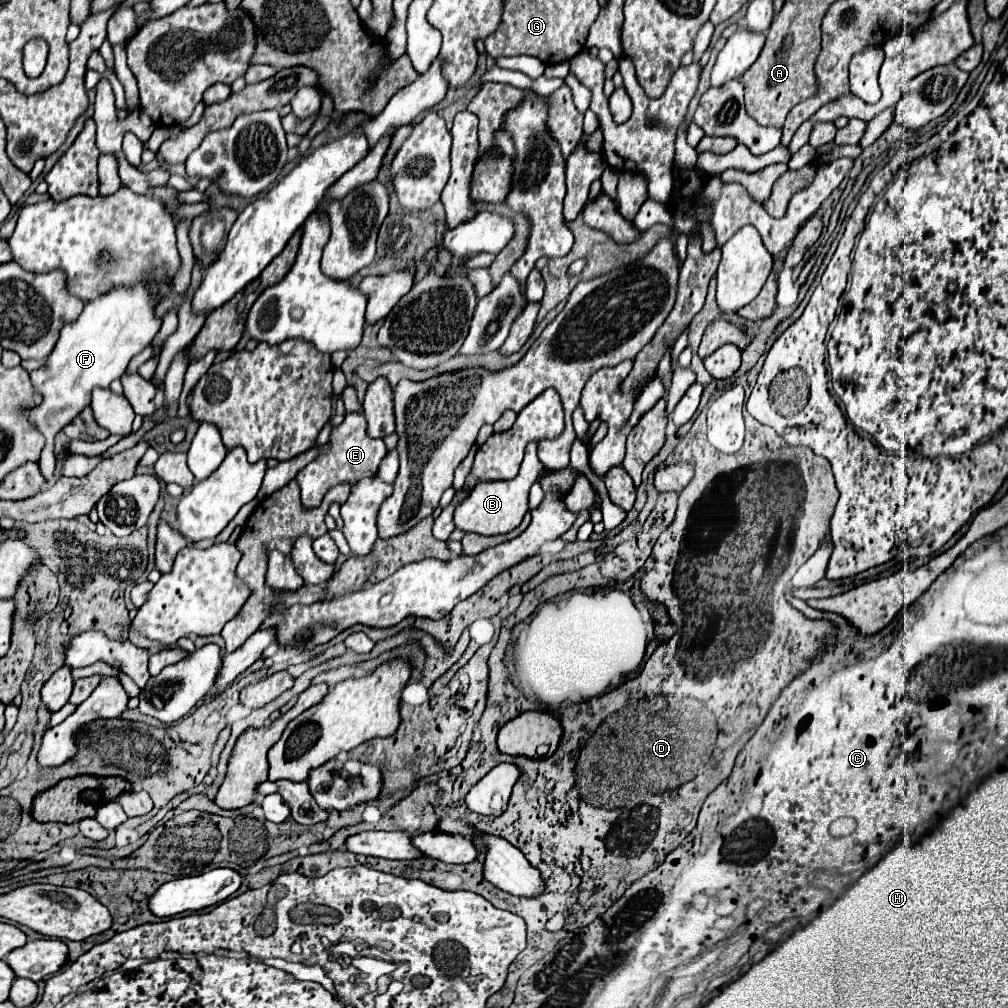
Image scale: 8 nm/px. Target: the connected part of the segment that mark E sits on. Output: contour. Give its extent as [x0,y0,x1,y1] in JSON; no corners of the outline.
[295,412,387,508]

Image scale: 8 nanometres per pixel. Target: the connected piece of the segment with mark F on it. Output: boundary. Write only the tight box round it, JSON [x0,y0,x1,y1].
[27,284,161,480]

